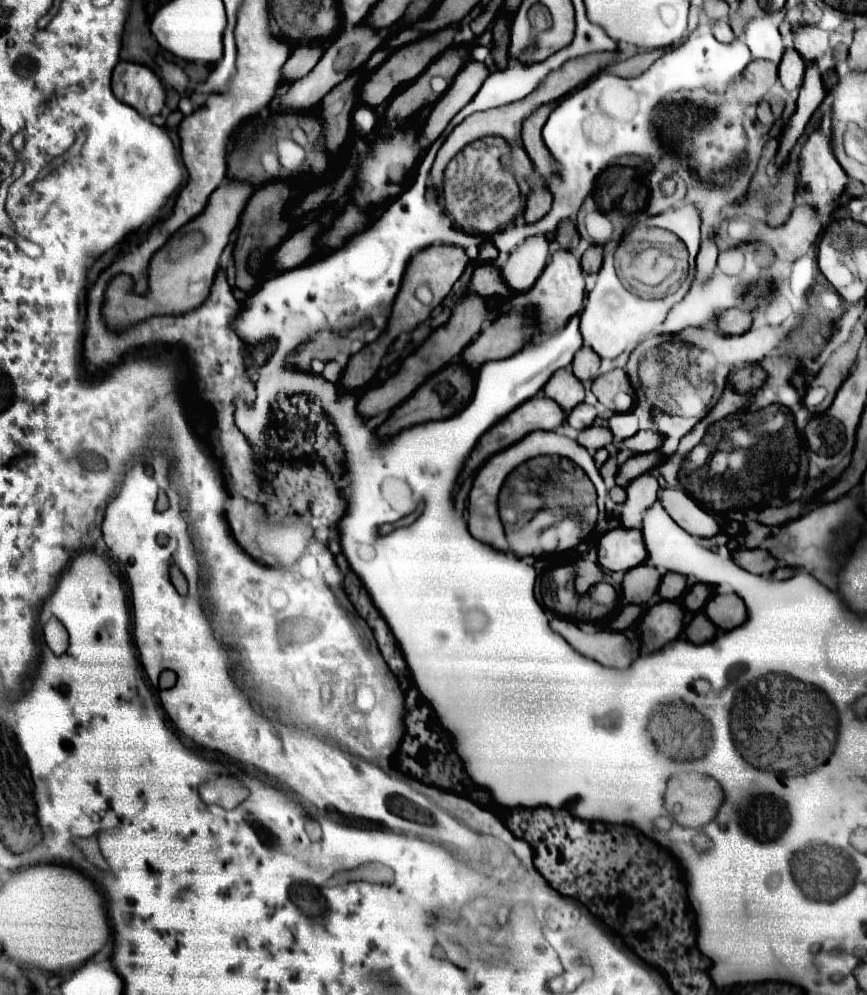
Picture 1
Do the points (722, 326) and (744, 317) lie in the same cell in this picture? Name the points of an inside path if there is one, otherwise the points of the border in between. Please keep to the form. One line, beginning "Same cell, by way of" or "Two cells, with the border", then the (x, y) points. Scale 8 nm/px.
Same cell, by way of (733, 326)

